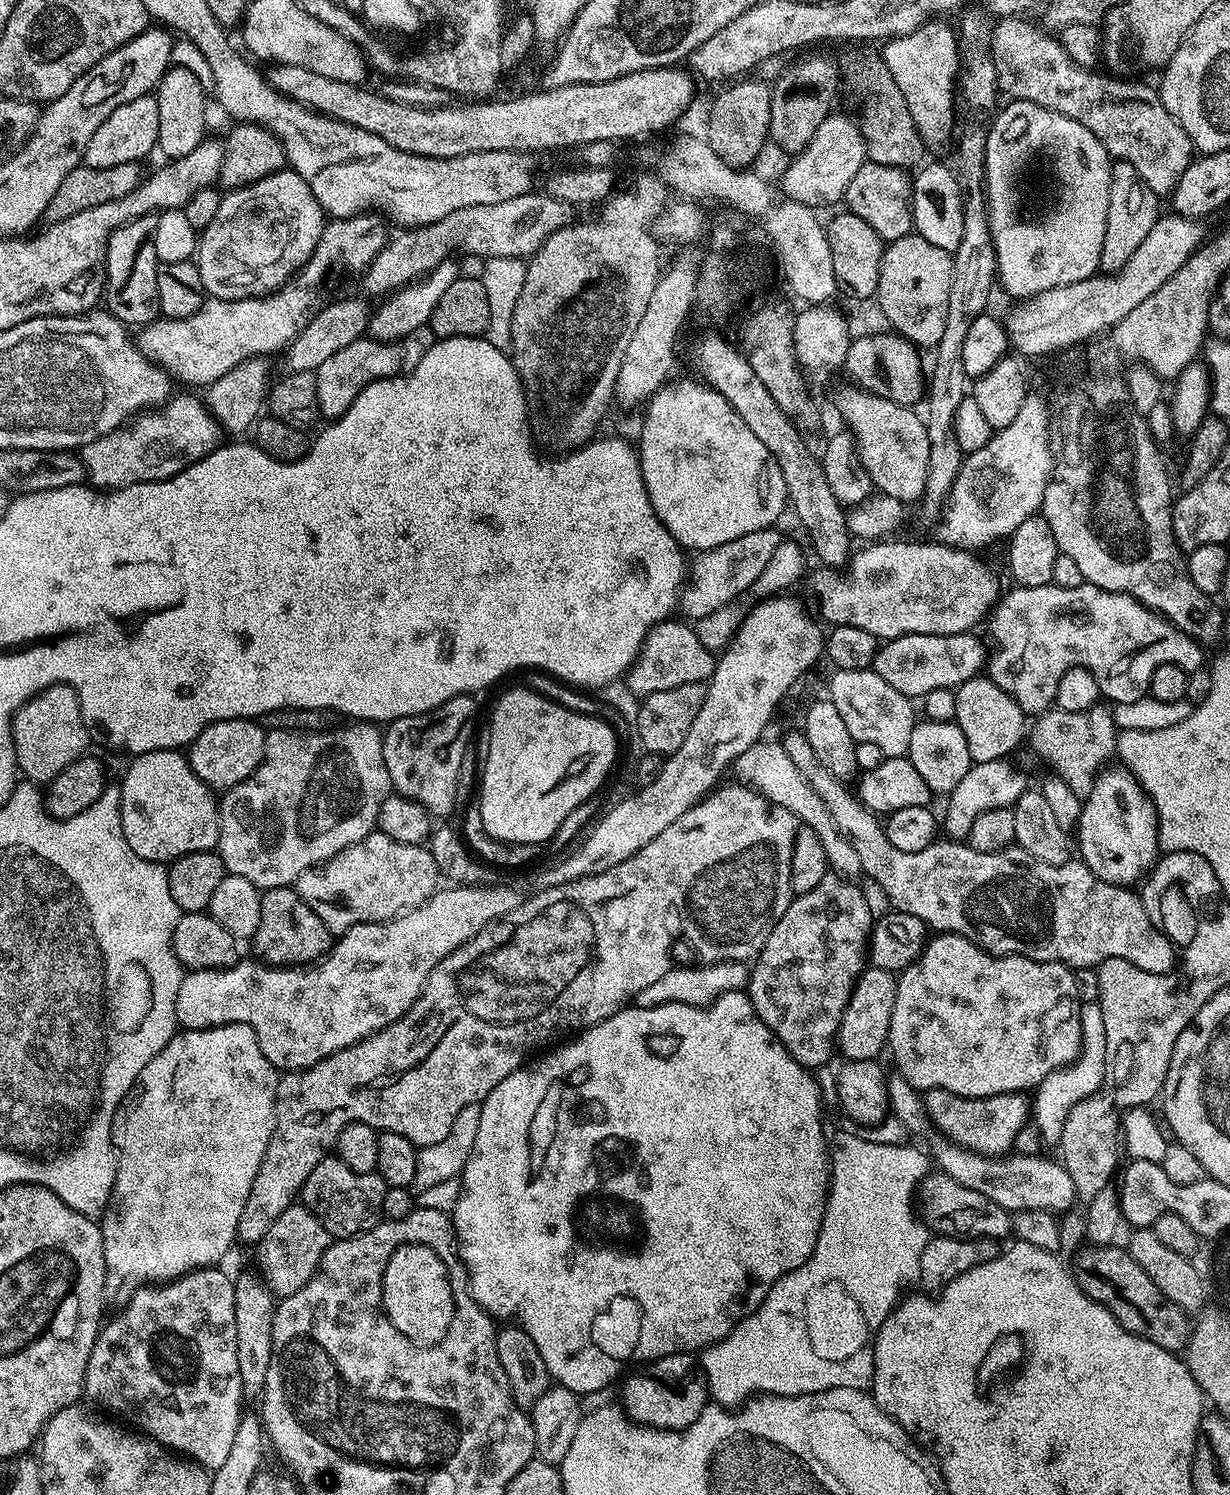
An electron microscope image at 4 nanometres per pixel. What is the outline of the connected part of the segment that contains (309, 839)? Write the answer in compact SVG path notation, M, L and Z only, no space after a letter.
M348 722L345 724L348 724L345 728L337 726L328 729L327 732L302 732L286 728L273 728L265 735L264 761L256 767L254 774L250 774L250 778L246 778L238 786L227 789L218 800L220 805L220 842L218 851L225 869L231 875L246 878L246 882L254 882L254 886L261 890L286 888L295 885L296 879L306 870L310 870L318 864L323 864L325 860L331 860L343 848L349 848L358 843L358 841L365 840L376 828L378 810L382 806L384 799L390 794L390 789L392 788L392 783L386 770L386 762L382 758L384 737L381 729L375 723Z

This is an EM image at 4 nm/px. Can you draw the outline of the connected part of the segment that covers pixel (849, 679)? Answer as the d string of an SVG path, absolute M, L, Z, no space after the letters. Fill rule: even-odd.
M871 668L836 670L831 674L833 676L828 684L827 695L838 708L839 714L842 714L857 745L869 744L884 752L880 754L885 757L904 756L910 746L910 734L918 722L918 715L912 709L913 701L898 694L894 686L889 686L883 678L878 678L878 674Z

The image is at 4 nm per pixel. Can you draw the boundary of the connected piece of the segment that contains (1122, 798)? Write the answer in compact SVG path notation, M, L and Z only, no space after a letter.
M1117 767L1101 771L1092 792L1083 801L1084 809L1074 829L1074 844L1079 859L1102 882L1132 886L1135 880L1140 882L1147 877L1161 855L1159 818L1136 777L1128 768Z

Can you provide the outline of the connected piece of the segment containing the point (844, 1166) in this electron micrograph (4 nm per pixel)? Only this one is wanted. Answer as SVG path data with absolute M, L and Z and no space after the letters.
M852 1132L831 1137L828 1201L810 1258L798 1270L778 1278L754 1312L729 1336L703 1351L704 1379L719 1407L736 1410L761 1394L805 1396L835 1388L864 1390L871 1385L878 1330L900 1303L904 1284L919 1281L920 1255L930 1239L930 1229L914 1207L914 1197L930 1172L929 1157L920 1152L908 1144L883 1144Z

